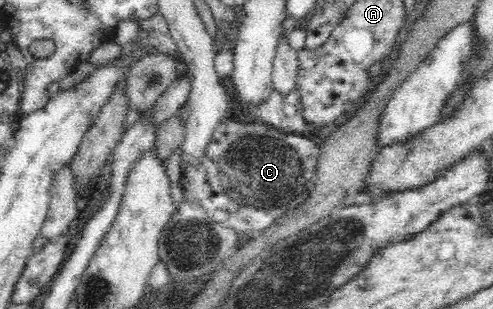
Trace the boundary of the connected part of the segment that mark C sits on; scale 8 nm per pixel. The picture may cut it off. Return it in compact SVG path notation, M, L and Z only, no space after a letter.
M235 114L216 127L201 165L187 172L187 197L194 203L200 203L214 222L233 228L236 232L256 236L288 208L294 208L308 198L320 154L319 146L319 141L312 141L303 134L284 133L260 120L245 119Z

